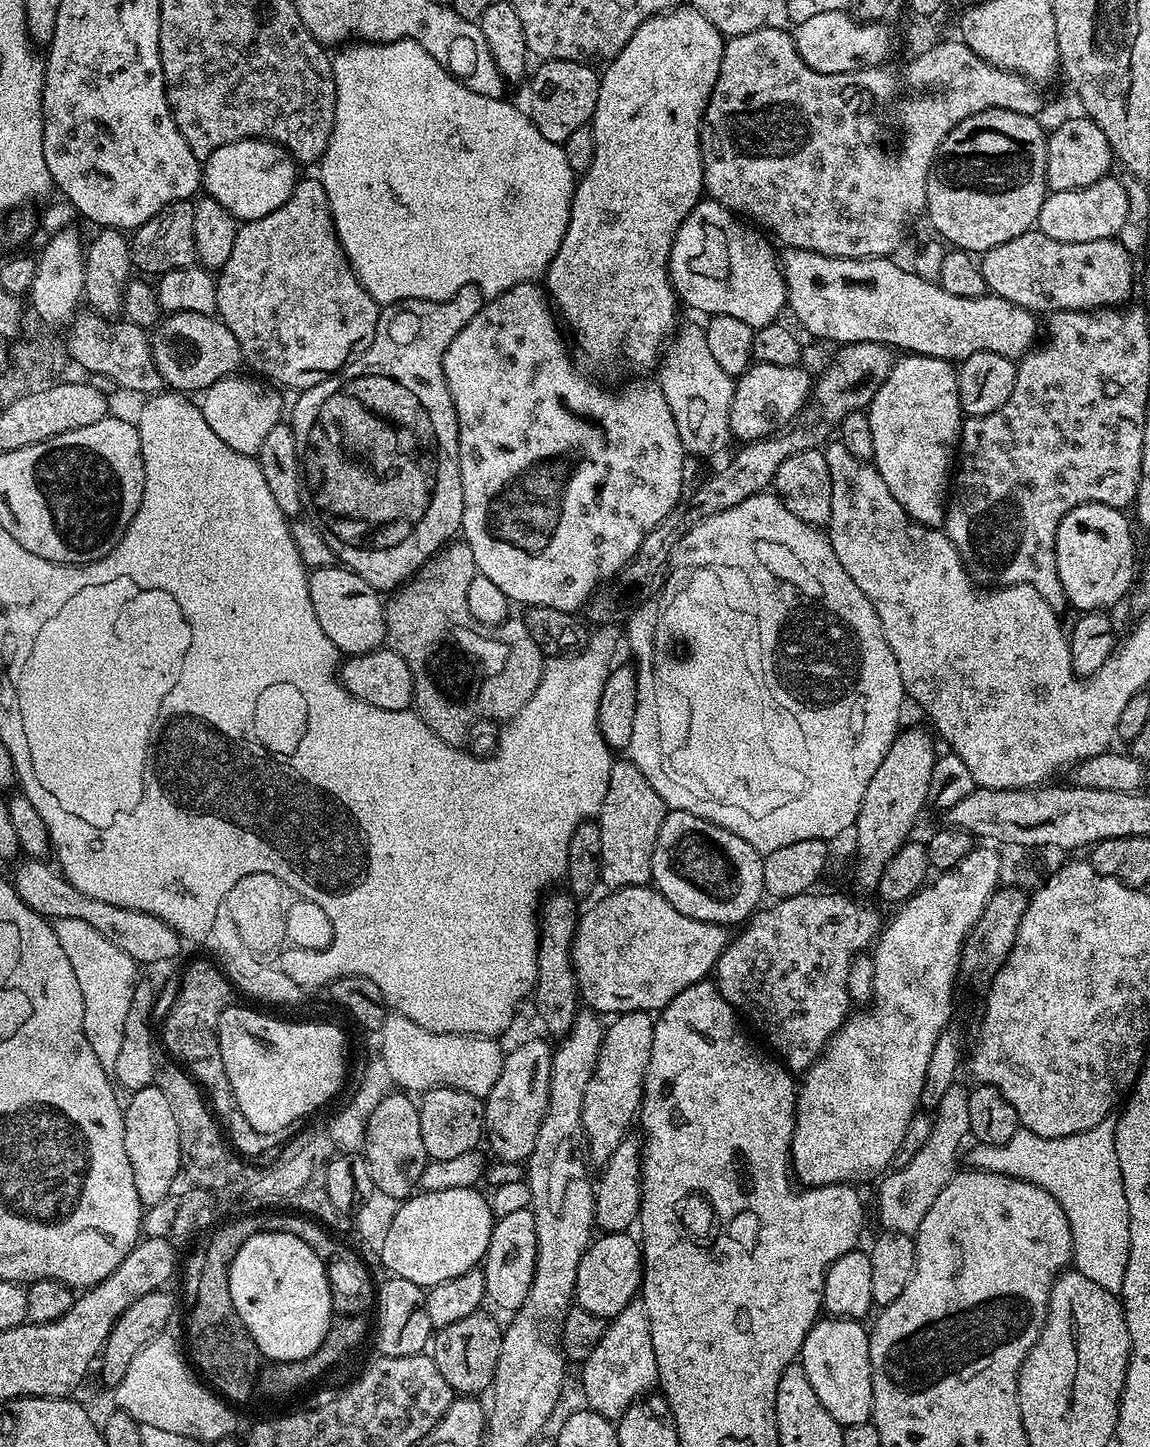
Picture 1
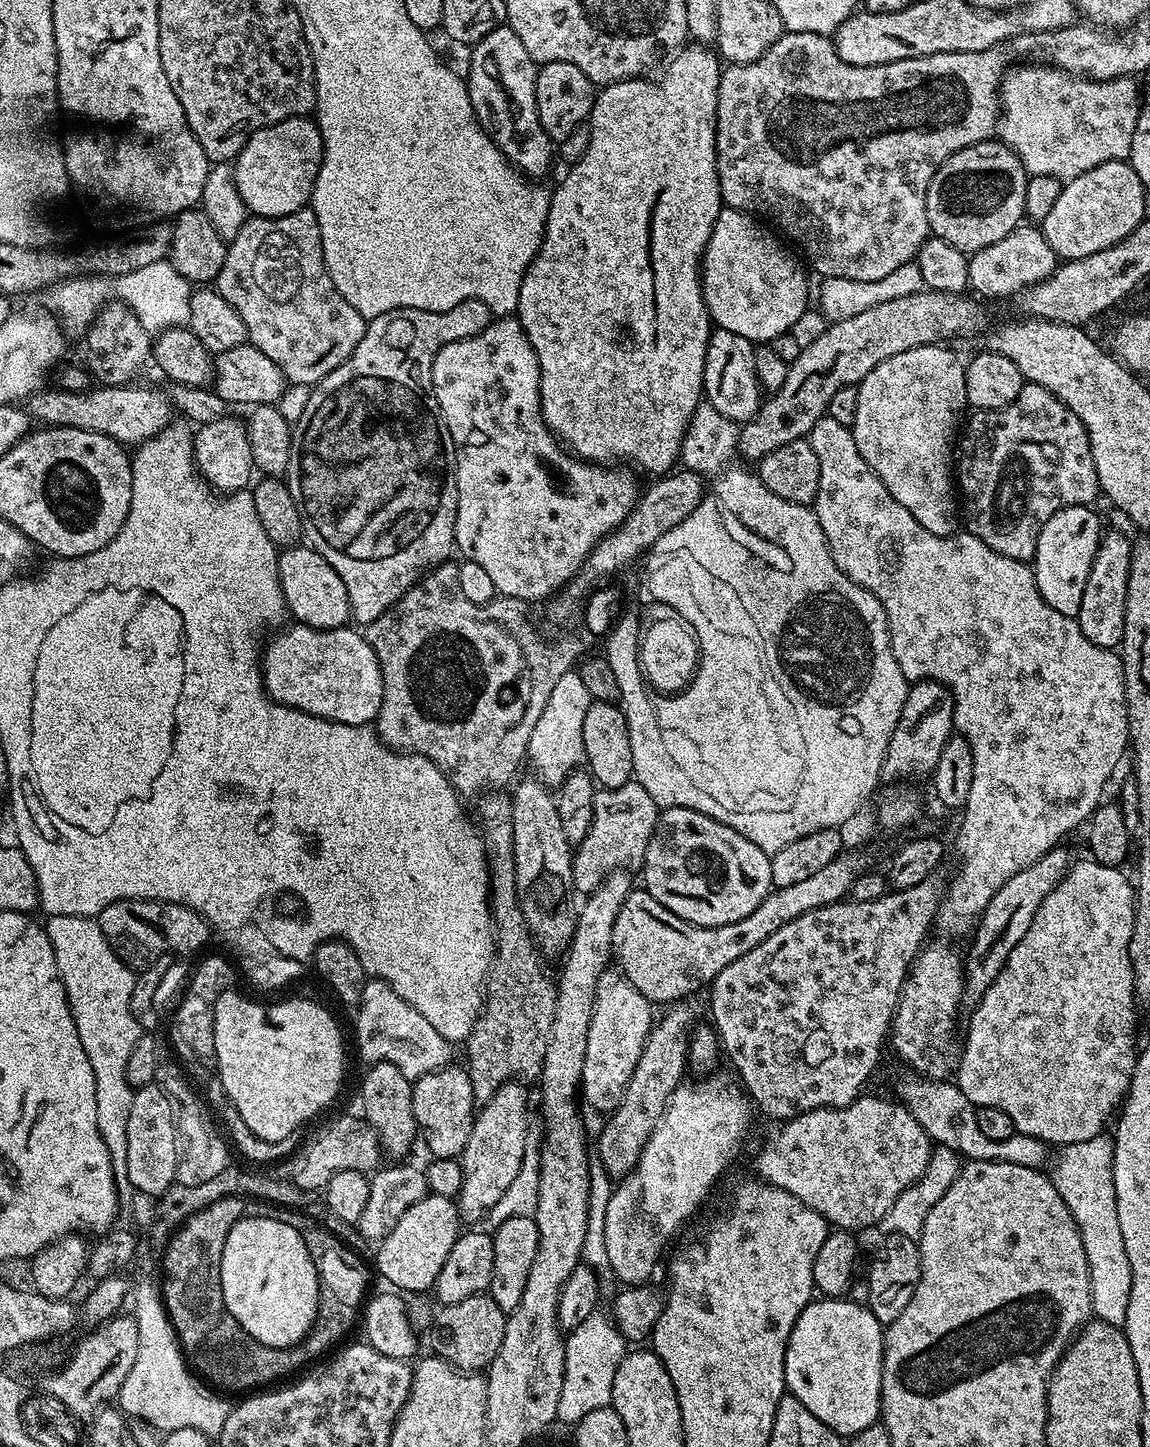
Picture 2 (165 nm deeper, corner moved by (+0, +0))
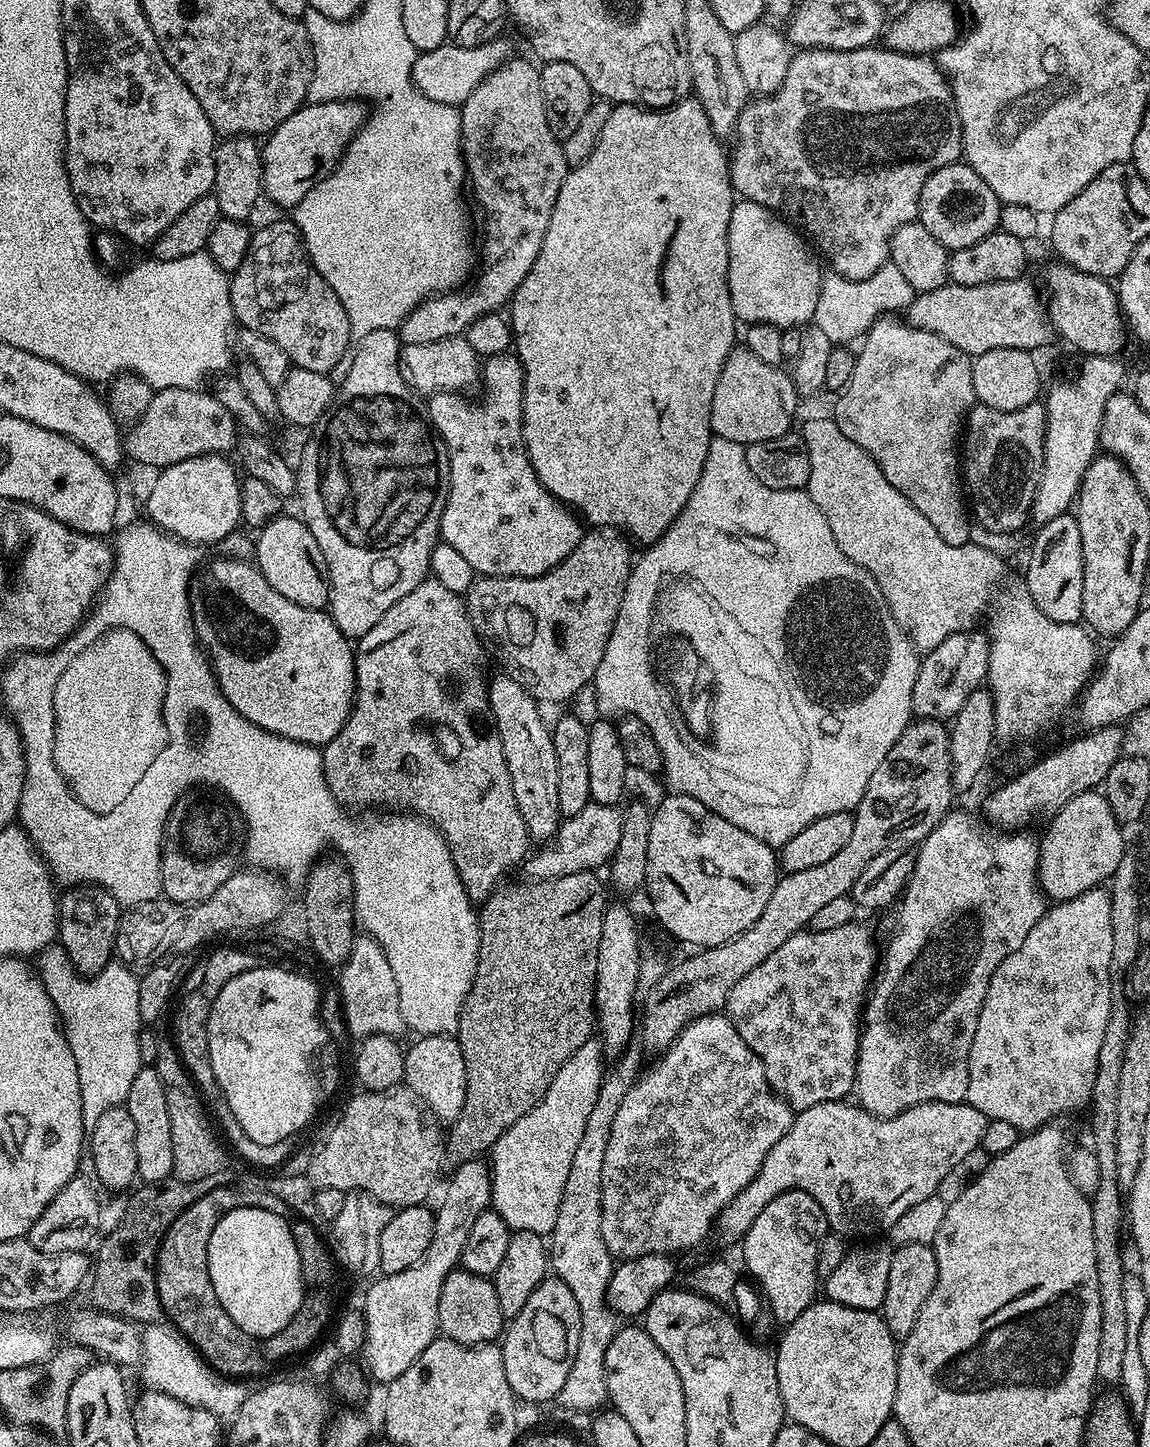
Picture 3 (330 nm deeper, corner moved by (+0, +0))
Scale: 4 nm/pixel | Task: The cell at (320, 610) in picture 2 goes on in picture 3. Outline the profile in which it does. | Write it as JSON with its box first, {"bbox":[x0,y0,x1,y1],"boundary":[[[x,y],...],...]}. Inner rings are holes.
{"bbox":[254,515,328,609],"boundary":[[[299,515],[275,516],[256,536],[256,557],[254,563],[260,572],[282,594],[298,606],[323,609],[328,602],[328,567],[322,558],[322,549],[314,542],[314,534],[304,524]]]}

